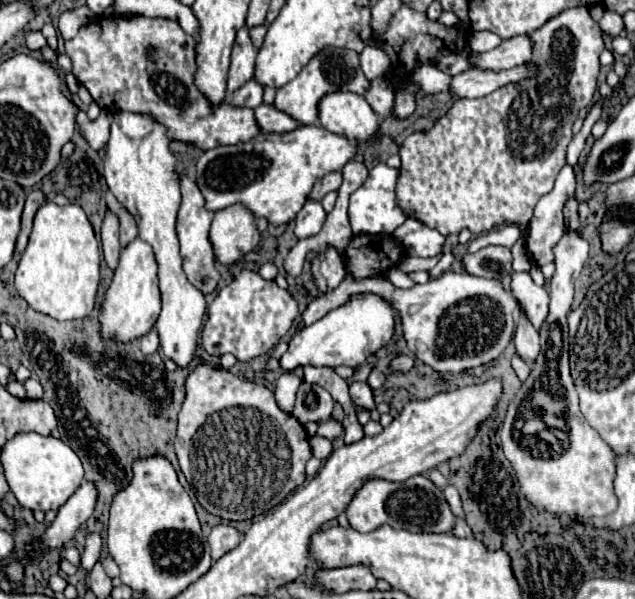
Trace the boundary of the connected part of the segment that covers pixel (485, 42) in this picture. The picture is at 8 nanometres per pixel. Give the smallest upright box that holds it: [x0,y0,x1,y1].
[468,31,500,53]

